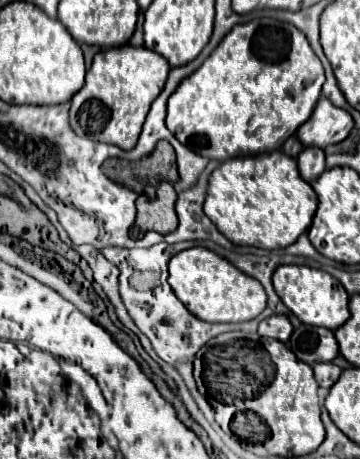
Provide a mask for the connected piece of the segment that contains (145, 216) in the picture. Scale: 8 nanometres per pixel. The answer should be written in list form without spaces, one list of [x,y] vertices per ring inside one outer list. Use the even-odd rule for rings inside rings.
[[[160,182],[154,200],[140,194],[136,200],[138,230],[140,232],[154,230],[160,234],[168,234],[168,232],[176,230],[176,226],[178,226],[178,218],[176,218],[176,210],[174,210],[176,198],[178,198],[178,194],[170,182]]]

